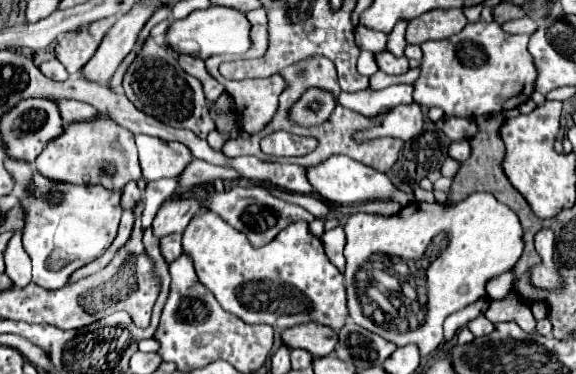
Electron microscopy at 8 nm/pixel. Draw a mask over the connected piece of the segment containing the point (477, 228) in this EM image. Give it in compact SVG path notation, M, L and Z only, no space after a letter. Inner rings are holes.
M471 193L467 199L463 199L463 201L455 203L455 205L441 205L441 203L409 203L409 205L405 205L397 215L393 215L393 217L355 213L355 215L351 215L349 221L345 223L345 235L347 235L347 245L345 245L345 261L347 261L347 263L345 263L345 287L347 287L347 305L349 305L349 315L351 315L351 319L353 319L357 325L365 327L367 331L377 333L377 335L381 335L383 339L393 341L393 343L399 345L399 347L409 345L409 343L415 343L415 345L421 349L421 355L423 355L423 357L429 355L431 351L435 351L437 345L443 341L443 321L445 321L445 317L449 317L451 313L455 313L455 311L459 311L459 309L471 305L471 303L475 303L475 301L481 299L481 297L487 297L485 283L487 283L489 279L493 279L493 277L497 277L497 275L501 275L501 273L513 269L515 263L519 261L521 253L523 253L523 231L521 231L519 217L517 217L507 205L503 205L501 201L497 201L491 193ZM377 253L385 253L385 255L389 255L389 257L401 257L401 259L407 263L407 277L405 277L407 289L399 289L401 309L395 311L395 309L393 309L395 305L391 303L391 311L381 309L381 315L379 315L379 317L367 317L367 315L363 315L363 309L361 309L361 305L359 305L359 299L357 299L357 293L355 293L355 287L353 287L353 275L355 275L355 271L359 269L361 263L369 261L369 257L371 257L371 255L377 255Z

